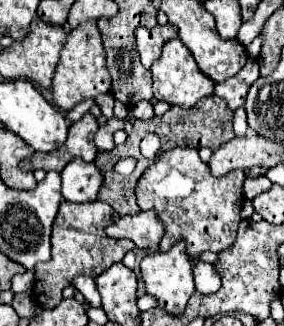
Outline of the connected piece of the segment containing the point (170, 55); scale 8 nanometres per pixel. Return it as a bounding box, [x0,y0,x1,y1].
[152,38,214,108]

